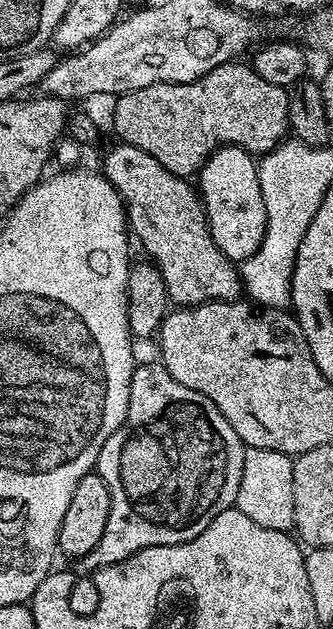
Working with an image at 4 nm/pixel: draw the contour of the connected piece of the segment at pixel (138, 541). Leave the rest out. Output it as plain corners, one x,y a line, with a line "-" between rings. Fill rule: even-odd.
160,364
138,365
131,376
125,423
109,437
107,444
103,444
95,467
96,474
111,492
111,516
107,516
103,540
99,540
94,550
76,559
76,573
88,575
104,566
119,564
127,560
127,556
148,546
179,544
199,536
219,512
236,503
246,449
235,428
223,420
223,412
219,412
207,396
183,388
183,384
179,384
179,380
175,380
175,376

